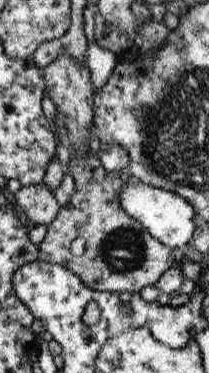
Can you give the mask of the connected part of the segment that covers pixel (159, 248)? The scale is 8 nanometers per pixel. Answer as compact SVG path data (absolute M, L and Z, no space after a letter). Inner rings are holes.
M95 152L81 156L70 153L67 170L75 183L73 194L69 201L59 207L55 218L46 225L46 234L38 244L37 260L65 266L88 288L96 291L109 292L139 292L144 287L152 286L164 271L175 265L176 260L171 249L162 245L156 238L150 236L135 219L128 217L117 203L117 196L132 182L128 169L106 171ZM80 237L84 241L84 250L80 255L70 254L70 241Z

